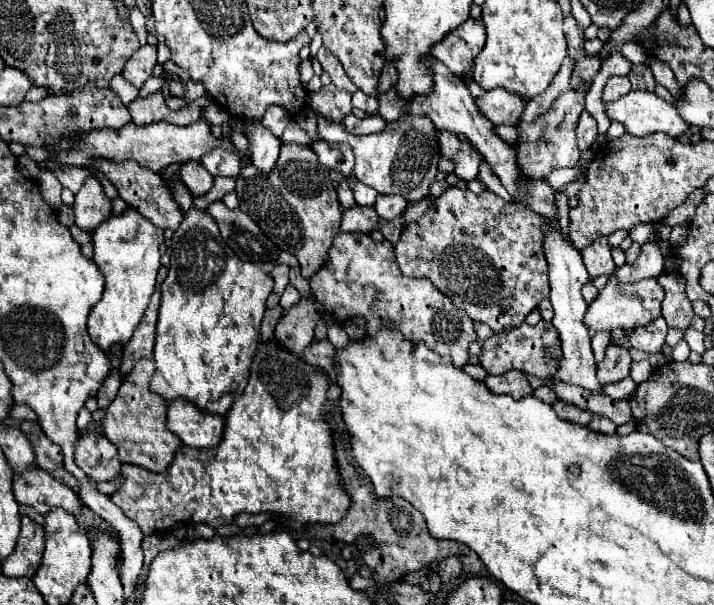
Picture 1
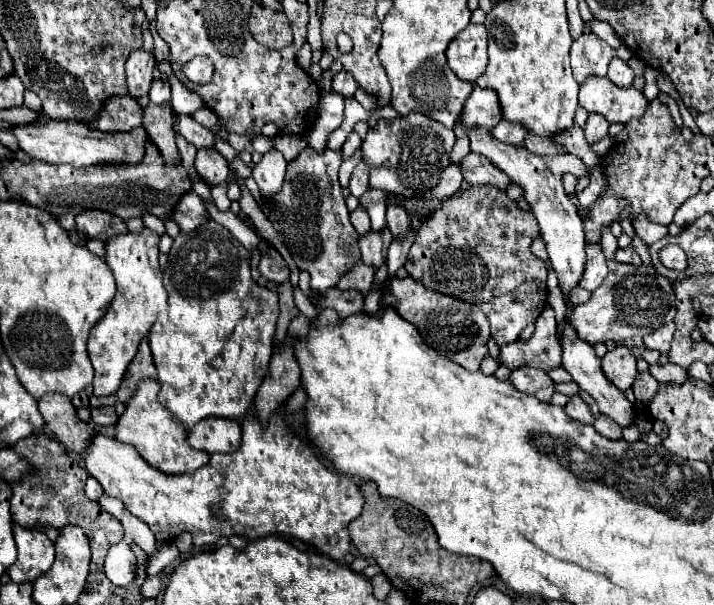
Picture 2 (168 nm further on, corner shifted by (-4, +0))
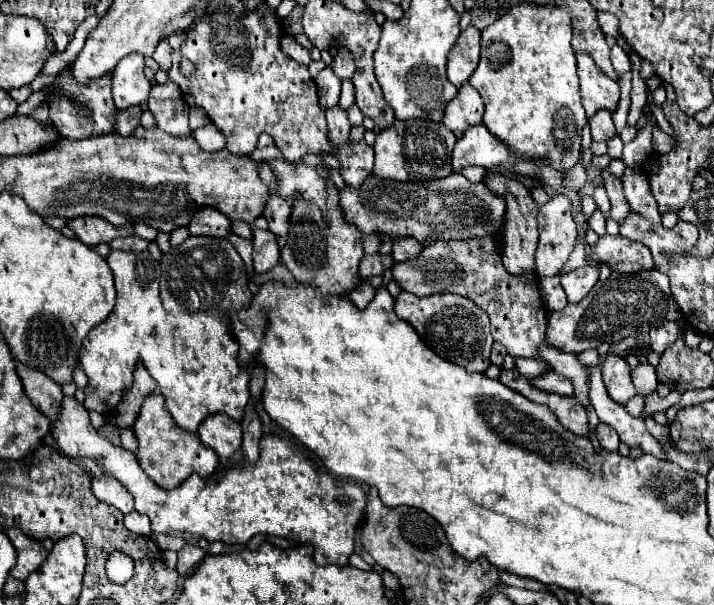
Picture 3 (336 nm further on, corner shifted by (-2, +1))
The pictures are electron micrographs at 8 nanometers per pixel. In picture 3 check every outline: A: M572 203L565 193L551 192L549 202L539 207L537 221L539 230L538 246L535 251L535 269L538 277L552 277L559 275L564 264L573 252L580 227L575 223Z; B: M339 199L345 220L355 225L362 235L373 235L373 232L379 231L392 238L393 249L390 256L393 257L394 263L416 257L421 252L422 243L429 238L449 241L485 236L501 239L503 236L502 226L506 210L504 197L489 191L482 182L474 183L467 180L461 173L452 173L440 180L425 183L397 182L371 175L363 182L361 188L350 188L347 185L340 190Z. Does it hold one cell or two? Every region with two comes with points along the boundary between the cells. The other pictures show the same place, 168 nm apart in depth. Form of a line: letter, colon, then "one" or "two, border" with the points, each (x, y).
A: one
B: two, border (392, 239), (397, 235), (411, 235), (421, 243)

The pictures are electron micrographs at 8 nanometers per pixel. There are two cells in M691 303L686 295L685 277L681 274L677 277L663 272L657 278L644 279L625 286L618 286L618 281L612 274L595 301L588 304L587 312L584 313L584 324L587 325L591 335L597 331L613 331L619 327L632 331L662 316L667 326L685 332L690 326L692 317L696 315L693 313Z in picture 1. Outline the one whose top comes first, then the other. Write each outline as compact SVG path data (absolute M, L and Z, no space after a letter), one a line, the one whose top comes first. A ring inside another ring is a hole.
M663 272L657 276L657 281L665 289L665 298L662 301L661 316L667 326L674 327L682 332L689 328L693 313L692 301L686 295L686 280L683 275L668 275Z
M612 274L595 301L588 304L587 312L584 313L584 324L587 325L591 335L597 331L613 331L619 327L632 331L639 326L650 324L651 321L661 316L664 298L665 289L656 278L644 279L636 284L618 286L618 281Z

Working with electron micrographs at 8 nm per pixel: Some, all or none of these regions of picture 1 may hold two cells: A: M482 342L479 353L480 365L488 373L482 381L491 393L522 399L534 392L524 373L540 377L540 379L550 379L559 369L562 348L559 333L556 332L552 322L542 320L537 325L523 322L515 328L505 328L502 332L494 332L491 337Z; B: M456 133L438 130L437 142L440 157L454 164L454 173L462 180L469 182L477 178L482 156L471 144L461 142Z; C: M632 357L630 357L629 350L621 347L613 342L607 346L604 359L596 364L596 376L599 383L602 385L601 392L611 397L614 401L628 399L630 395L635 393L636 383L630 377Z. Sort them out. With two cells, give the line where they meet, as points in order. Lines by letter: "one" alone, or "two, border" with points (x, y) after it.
A: two, border (524, 372), (512, 369), (501, 374), (487, 374)
B: one
C: two, border (629, 375), (618, 381), (605, 383), (602, 386)

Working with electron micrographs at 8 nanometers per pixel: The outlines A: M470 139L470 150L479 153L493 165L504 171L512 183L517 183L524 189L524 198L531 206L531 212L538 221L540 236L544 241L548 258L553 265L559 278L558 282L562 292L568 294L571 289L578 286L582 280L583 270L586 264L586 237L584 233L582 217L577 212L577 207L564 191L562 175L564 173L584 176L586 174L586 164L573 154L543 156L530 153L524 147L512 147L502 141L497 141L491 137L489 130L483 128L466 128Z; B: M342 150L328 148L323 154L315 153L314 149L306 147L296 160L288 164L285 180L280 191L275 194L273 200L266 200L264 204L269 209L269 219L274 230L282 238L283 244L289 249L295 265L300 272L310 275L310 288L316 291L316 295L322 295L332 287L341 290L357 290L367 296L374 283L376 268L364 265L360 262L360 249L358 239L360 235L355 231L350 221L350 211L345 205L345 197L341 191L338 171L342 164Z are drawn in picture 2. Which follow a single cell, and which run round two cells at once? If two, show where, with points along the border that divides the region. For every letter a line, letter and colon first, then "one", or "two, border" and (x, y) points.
A: one
B: two, border (359, 262), (346, 273), (336, 285)

